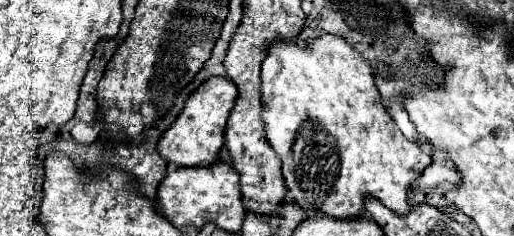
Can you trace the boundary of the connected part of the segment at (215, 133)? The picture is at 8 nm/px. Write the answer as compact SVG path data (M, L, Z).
M211 77L211 81L205 81L189 99L183 109L183 113L175 119L169 131L159 141L159 155L175 163L177 167L207 167L219 161L219 151L223 147L223 131L227 125L227 117L235 105L237 99L237 87L233 81L225 77Z

